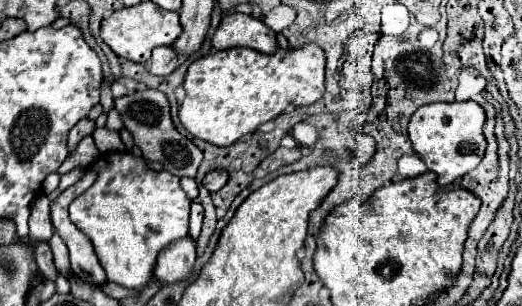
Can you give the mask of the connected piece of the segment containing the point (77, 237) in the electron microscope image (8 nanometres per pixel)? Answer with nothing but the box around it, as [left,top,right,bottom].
[51,171,107,285]

